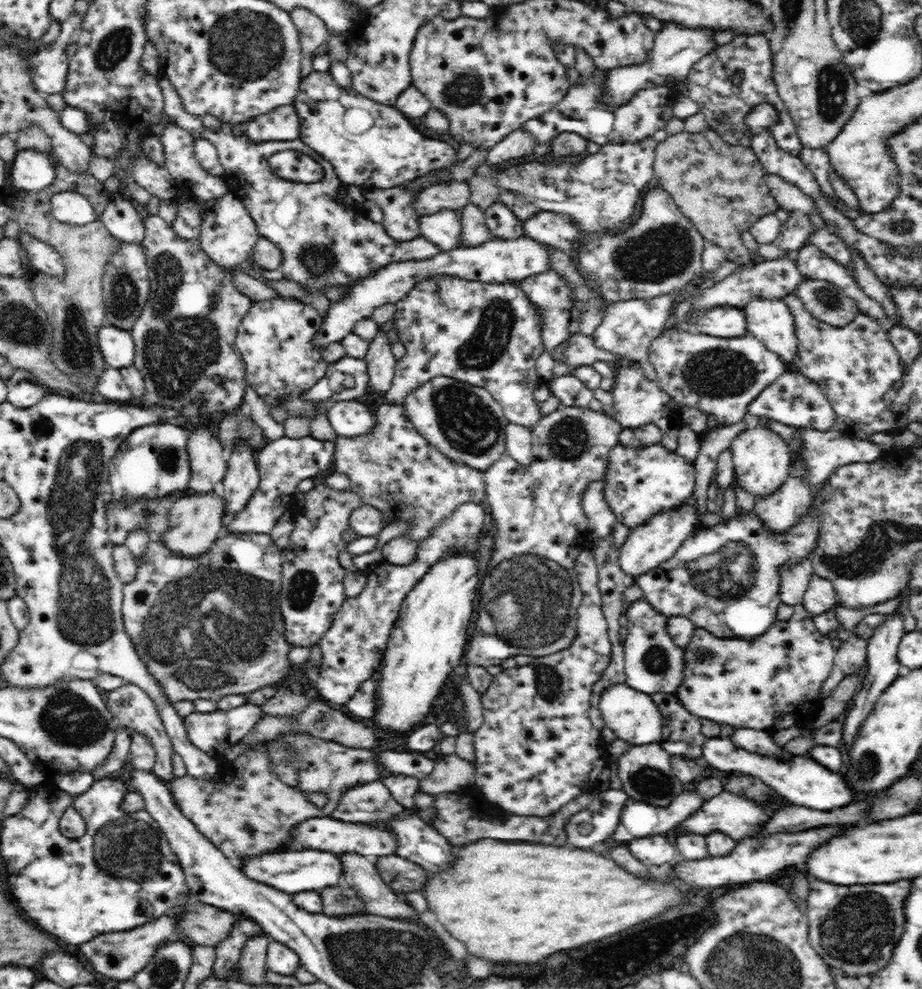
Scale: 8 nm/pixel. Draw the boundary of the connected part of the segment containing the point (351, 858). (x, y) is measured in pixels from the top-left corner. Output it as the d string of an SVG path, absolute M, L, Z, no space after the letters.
M342 852L337 856L344 874L342 882L346 882L350 888L358 892L368 914L406 920L406 922L418 922L430 928L412 906L408 906L406 902L400 902L398 896L390 892L390 888L382 882L382 878L376 872L374 859L348 852Z

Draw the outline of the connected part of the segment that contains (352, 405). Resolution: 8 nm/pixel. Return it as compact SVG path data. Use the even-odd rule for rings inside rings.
M355 400L334 403L327 417L337 437L352 438L368 434L376 428L374 406Z

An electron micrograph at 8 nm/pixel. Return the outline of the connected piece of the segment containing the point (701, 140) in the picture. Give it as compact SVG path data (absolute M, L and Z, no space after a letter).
M710 128L699 133L682 131L658 143L653 168L659 187L673 198L706 242L722 247L727 260L742 266L751 263L741 234L758 218L779 209L767 185L766 170L751 148L728 143Z

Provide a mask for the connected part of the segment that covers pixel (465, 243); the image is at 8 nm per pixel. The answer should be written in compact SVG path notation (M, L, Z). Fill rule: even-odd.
M472 202L466 203L462 210L462 234L458 240L458 248L475 247L484 242L496 240L492 231L486 225L484 212L477 204Z

